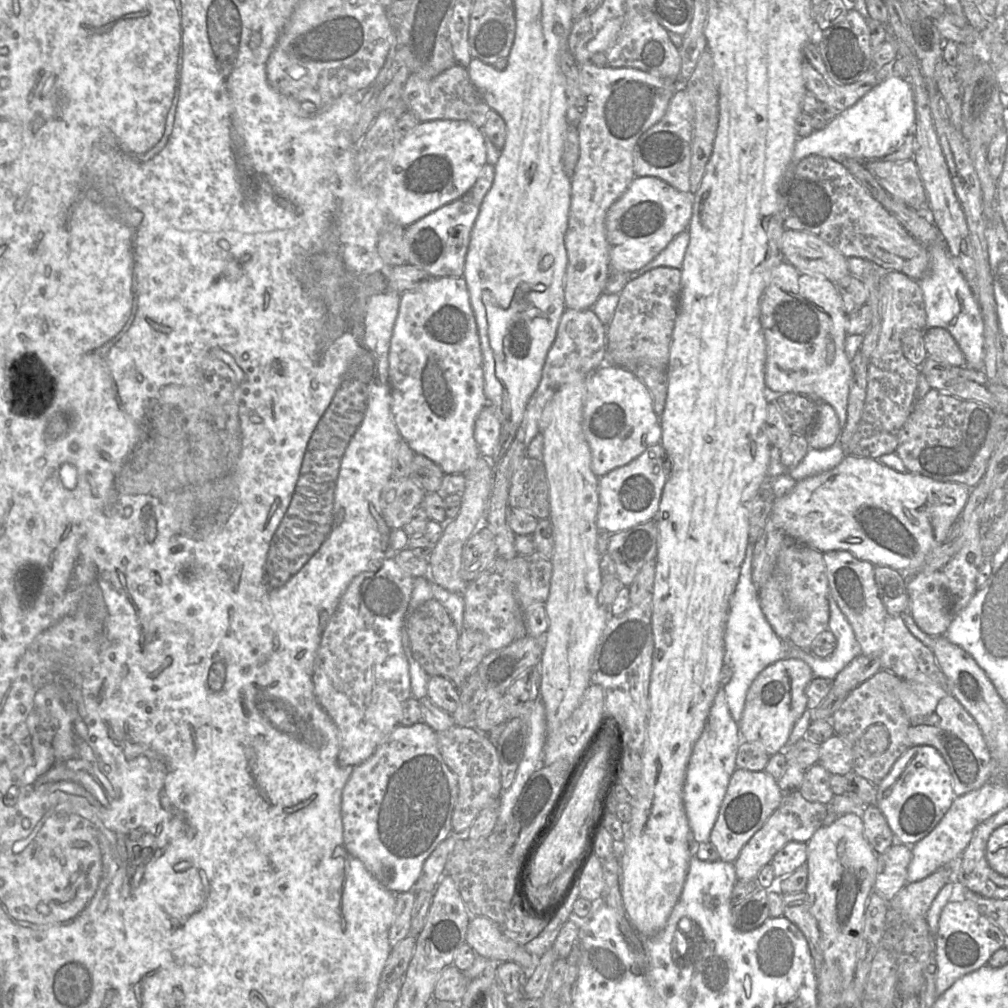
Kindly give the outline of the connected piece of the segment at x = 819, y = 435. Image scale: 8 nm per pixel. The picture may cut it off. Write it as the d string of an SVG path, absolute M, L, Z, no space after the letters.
M817 402L817 416L806 438L810 448L822 450L833 445L841 432L841 426L833 407L826 402Z

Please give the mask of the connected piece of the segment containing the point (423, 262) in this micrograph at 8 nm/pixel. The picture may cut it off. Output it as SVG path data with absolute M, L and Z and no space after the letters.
M485 164L475 184L466 194L405 227L408 264L417 266L431 277L463 276L471 232L494 175L495 166Z

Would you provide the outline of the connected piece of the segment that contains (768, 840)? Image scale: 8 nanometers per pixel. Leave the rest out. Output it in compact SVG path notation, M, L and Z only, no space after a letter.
M799 790L785 792L780 806L742 848L734 862L737 880L755 880L760 870L769 864L787 843L792 841L808 843L814 833L822 827L827 814L828 805L807 801Z

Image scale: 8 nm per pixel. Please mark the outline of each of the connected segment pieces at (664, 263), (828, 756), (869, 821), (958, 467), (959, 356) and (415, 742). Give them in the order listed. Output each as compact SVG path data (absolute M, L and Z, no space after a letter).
M688 229L676 235L671 242L648 264L629 274L630 279L637 278L657 267L671 267L682 269L684 256L689 245Z
M837 734L820 745L819 763L831 775L845 776L853 771L851 747Z
M865 806L860 815L864 836L877 855L885 853L896 843L896 838L878 807Z
M931 388L923 398L914 403L911 413L899 432L895 454L902 460L908 472L941 482L962 483L973 488L983 477L996 447L997 427L995 413L991 408L982 403L960 399Z
M943 328L924 330L924 345L928 357L956 367L966 365L965 357L951 334Z
M424 722L416 723L411 726L399 725L385 740L383 740L369 759L353 768L352 773L343 789L341 812L345 847L351 855L363 863L364 867L374 878L376 878L391 892L398 894L401 892L411 891L421 874L426 859L443 840L453 833L452 816L457 802L457 796L458 779L441 755L437 732Z

